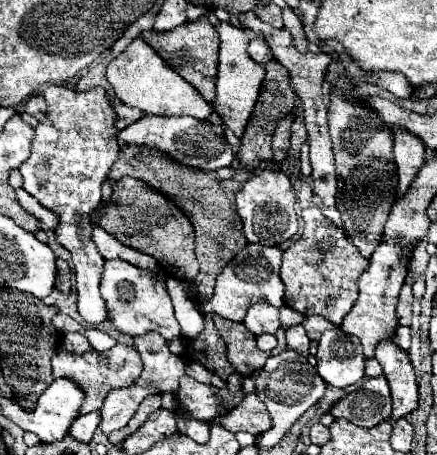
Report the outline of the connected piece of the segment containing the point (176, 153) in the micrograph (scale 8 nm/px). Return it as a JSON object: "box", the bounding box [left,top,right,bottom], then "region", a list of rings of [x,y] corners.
{"box":[118,116,234,170],"region":[[[142,116],[138,122],[126,126],[118,132],[118,138],[126,144],[148,144],[160,148],[164,154],[172,156],[174,160],[198,168],[198,170],[218,170],[230,166],[234,160],[234,150],[224,136],[222,124],[212,124],[208,120],[196,120],[192,116],[178,116],[178,118],[162,118],[162,116]]]}

